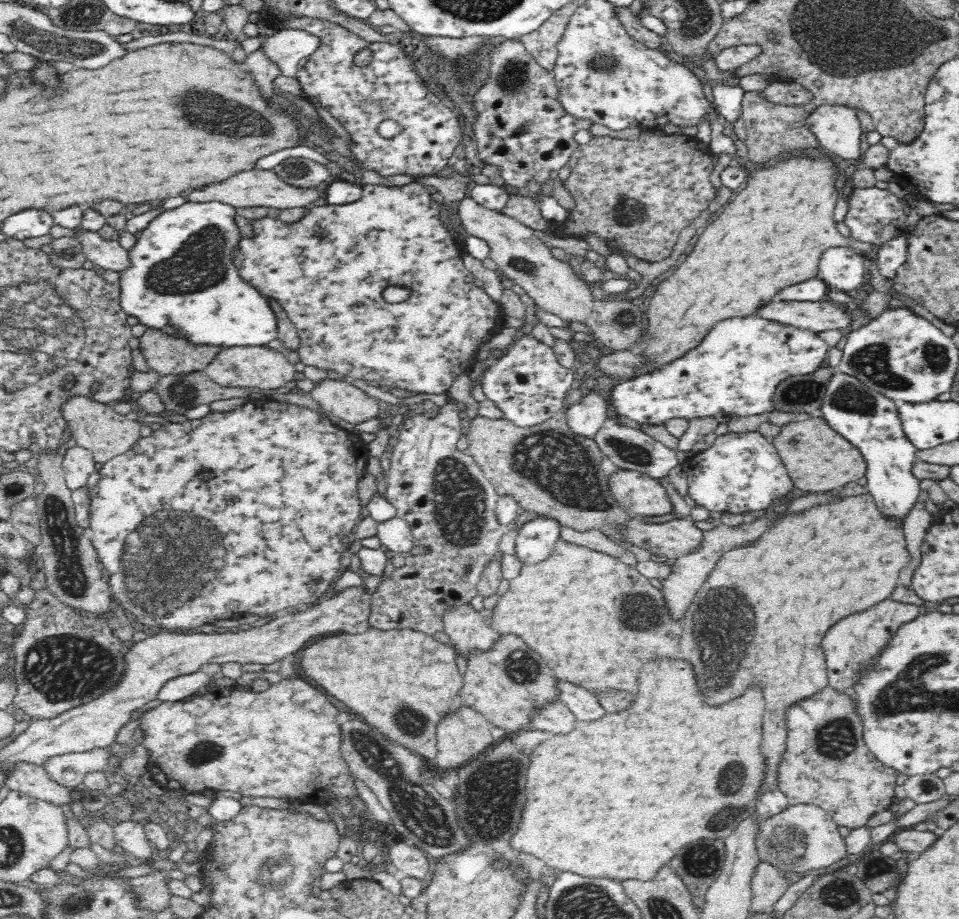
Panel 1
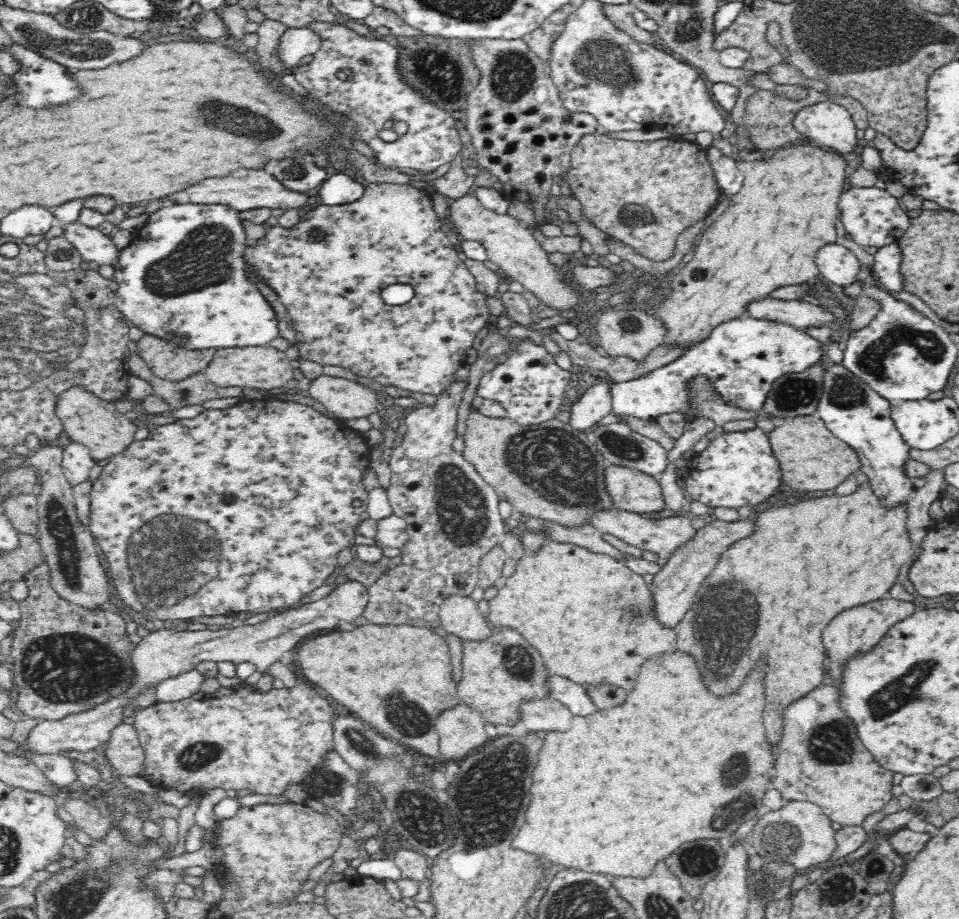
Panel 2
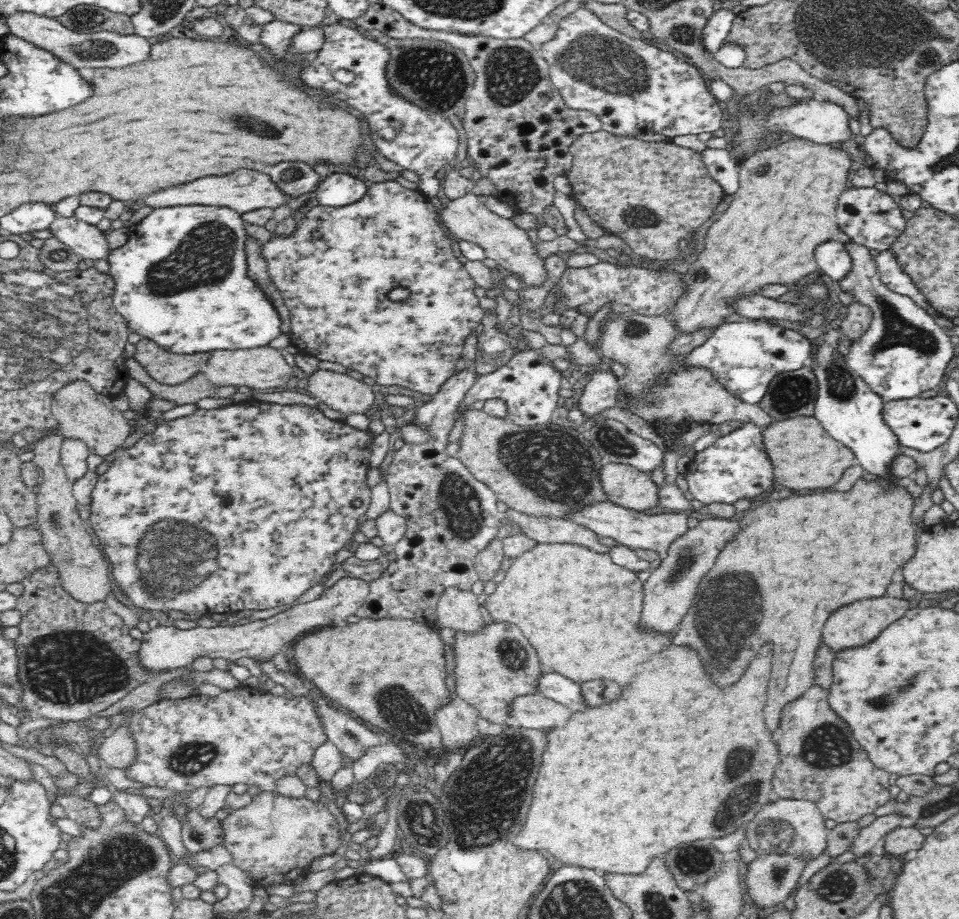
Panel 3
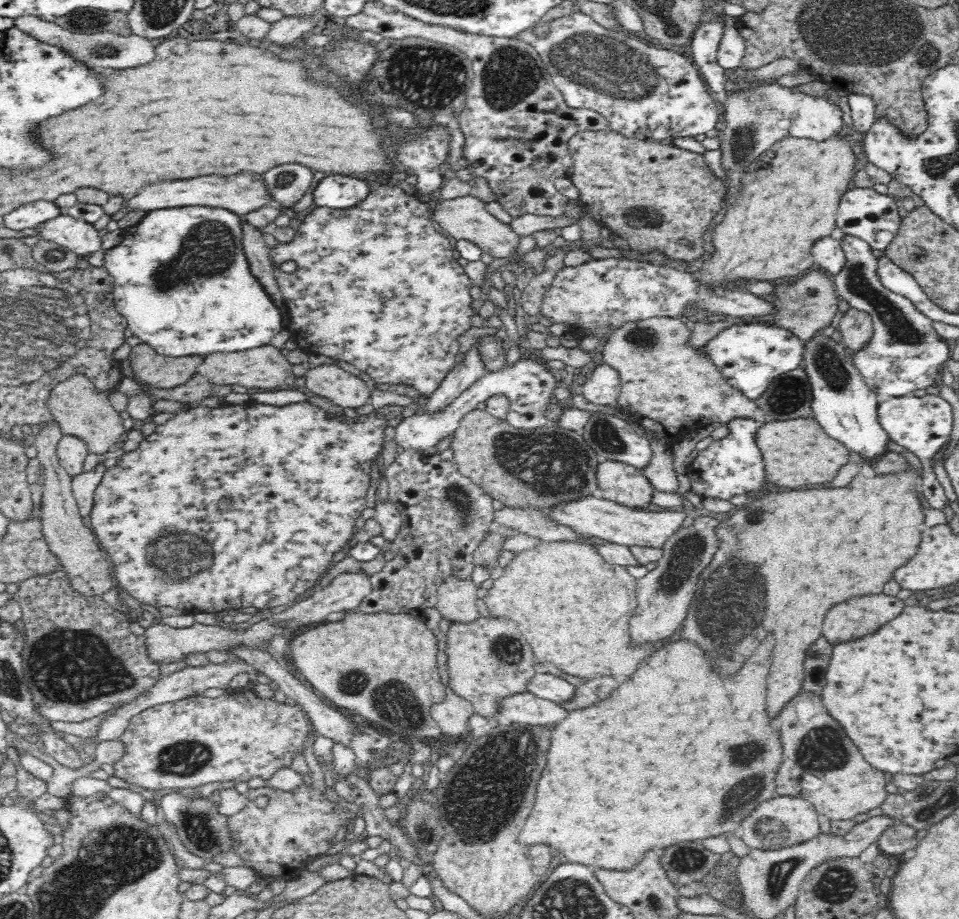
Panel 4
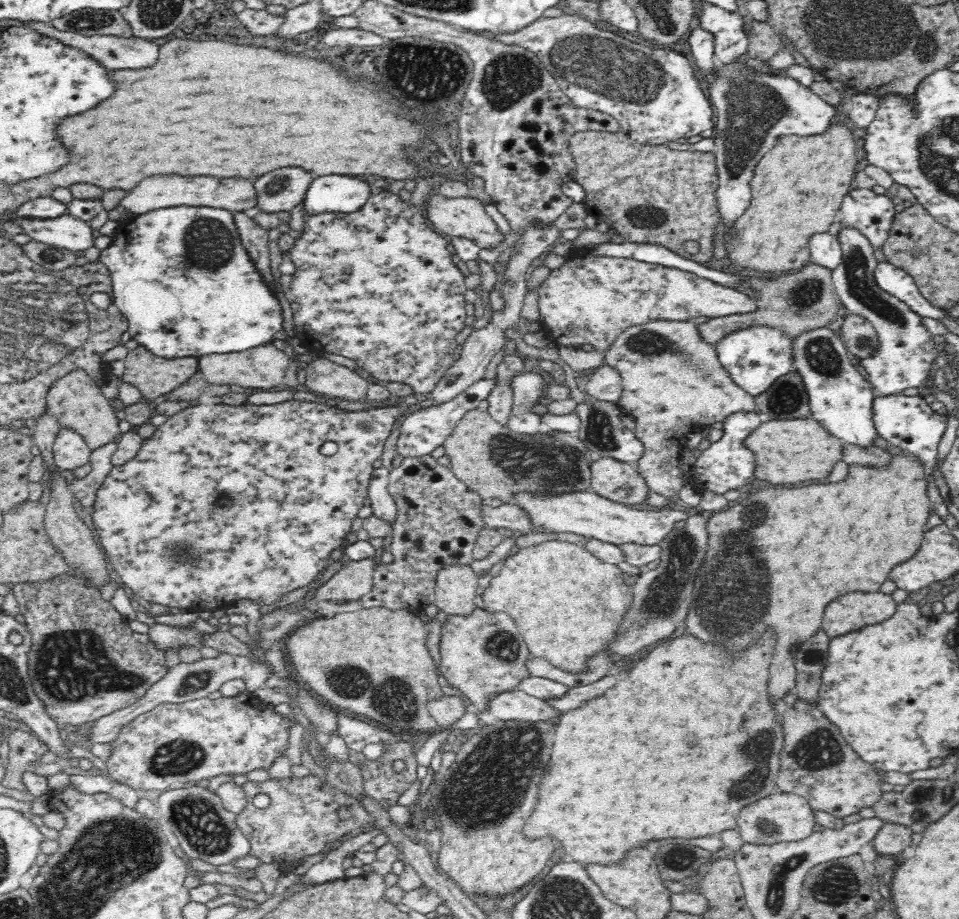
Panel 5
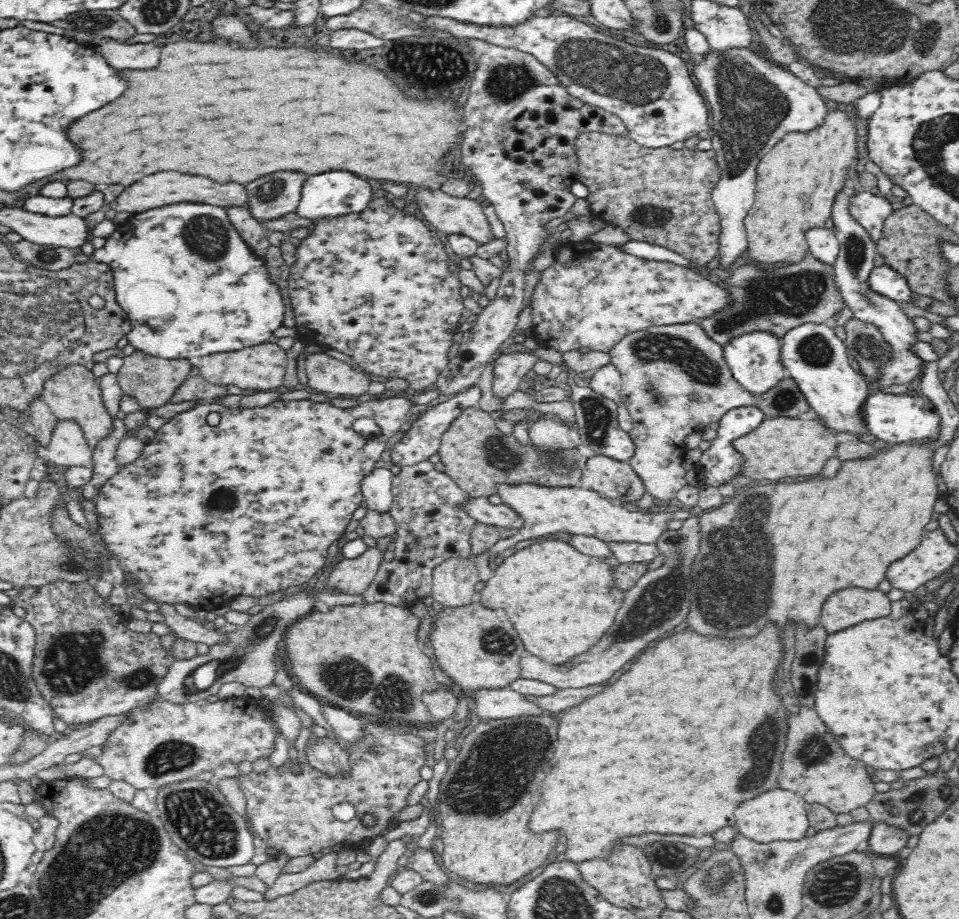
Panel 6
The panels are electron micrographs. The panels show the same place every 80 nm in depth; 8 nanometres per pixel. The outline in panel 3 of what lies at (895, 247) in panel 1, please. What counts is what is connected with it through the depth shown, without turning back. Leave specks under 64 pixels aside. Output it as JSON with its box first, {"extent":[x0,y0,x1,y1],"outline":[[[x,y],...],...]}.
{"extent":[874,249,939,316],"outline":[[[884,249],[874,257],[878,275],[884,286],[895,294],[912,298],[916,304],[920,305],[930,316],[939,316],[931,308],[924,295],[914,287],[914,282],[905,273],[902,273],[898,260],[892,249]]]}

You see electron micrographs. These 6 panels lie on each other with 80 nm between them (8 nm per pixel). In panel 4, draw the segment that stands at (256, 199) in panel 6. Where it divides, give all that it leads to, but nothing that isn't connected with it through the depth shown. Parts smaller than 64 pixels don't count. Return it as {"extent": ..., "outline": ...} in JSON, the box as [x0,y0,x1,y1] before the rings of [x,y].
{"extent":[264,164,314,207],"outline":[[[284,164],[268,170],[264,174],[270,184],[270,193],[274,195],[276,205],[291,207],[310,190],[314,174],[302,164]]]}

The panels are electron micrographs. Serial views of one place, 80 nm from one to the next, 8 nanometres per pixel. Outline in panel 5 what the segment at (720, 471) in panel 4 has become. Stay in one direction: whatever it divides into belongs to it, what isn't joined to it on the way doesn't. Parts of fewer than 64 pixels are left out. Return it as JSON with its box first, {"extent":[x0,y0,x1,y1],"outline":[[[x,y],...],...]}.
{"extent":[689,412,760,494],"outline":[[[744,412],[731,414],[723,421],[723,435],[716,442],[702,451],[696,462],[691,466],[689,475],[691,485],[701,492],[708,491],[714,494],[728,494],[732,490],[742,490],[756,480],[756,461],[754,451],[747,445],[747,438],[760,425],[760,412]]]}

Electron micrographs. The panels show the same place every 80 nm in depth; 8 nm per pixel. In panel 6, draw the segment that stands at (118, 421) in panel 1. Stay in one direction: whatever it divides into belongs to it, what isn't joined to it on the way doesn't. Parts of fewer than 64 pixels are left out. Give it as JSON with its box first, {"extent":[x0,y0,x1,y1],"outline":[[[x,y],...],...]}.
{"extent":[42,364,118,448],"outline":[[[79,364],[68,366],[66,370],[62,370],[50,380],[44,382],[42,401],[48,406],[52,415],[59,420],[75,422],[81,428],[90,448],[94,448],[104,438],[108,438],[114,432],[114,426],[118,423],[118,420],[112,417],[104,403],[99,378],[95,377],[91,370]]]}

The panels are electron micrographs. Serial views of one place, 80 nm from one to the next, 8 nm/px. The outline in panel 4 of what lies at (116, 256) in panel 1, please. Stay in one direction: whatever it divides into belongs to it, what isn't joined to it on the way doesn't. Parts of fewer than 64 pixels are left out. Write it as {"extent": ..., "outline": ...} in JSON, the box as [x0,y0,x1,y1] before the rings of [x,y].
{"extent":[35,215,102,258],"outline":[[[58,215],[35,229],[40,239],[56,242],[80,258],[102,251],[102,238],[93,223],[70,215]]]}

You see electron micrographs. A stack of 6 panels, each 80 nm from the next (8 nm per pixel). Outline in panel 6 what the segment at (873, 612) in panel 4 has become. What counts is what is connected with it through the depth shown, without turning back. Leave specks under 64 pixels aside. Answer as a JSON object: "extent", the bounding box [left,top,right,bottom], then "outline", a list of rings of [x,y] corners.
{"extent":[822,589,892,635],"outline":[[[878,589],[842,590],[840,594],[828,598],[828,606],[824,606],[822,626],[829,635],[836,634],[860,622],[886,618],[890,612],[892,600]]]}

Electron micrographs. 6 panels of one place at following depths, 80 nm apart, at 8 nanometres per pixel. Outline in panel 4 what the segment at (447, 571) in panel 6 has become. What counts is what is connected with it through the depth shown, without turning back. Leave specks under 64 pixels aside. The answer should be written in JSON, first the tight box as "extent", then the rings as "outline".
{"extent":[435,577,481,624],"outline":[[[455,577],[448,578],[438,589],[435,607],[448,622],[470,624],[481,614],[478,613],[478,587],[473,582],[464,582]]]}

